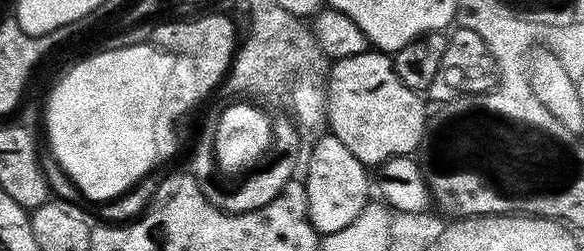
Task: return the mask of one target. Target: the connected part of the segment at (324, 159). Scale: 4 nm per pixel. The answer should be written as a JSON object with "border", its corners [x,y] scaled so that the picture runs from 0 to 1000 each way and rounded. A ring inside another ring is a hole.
{"border":[[[557,534],[529,594],[531,657],[524,669],[521,761],[531,880],[548,932],[579,920],[596,900],[616,853],[630,801],[637,717],[627,705],[628,657],[606,625],[603,598],[589,582],[568,534]]]}

